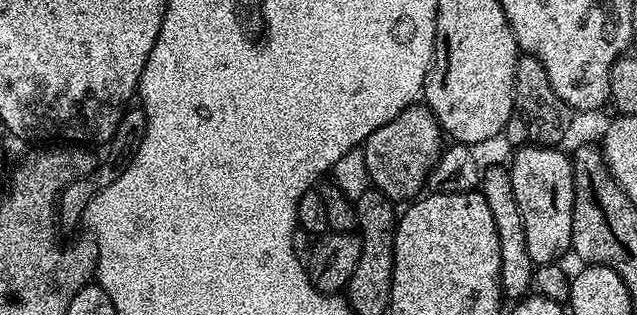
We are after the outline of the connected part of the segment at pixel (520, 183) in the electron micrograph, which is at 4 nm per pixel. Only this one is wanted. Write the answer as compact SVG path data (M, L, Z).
M521 146L510 159L510 184L514 188L514 200L518 200L518 212L522 212L522 224L526 228L526 248L530 248L530 256L536 266L545 266L548 262L559 263L560 257L572 250L574 172L571 157L562 151L555 146Z

